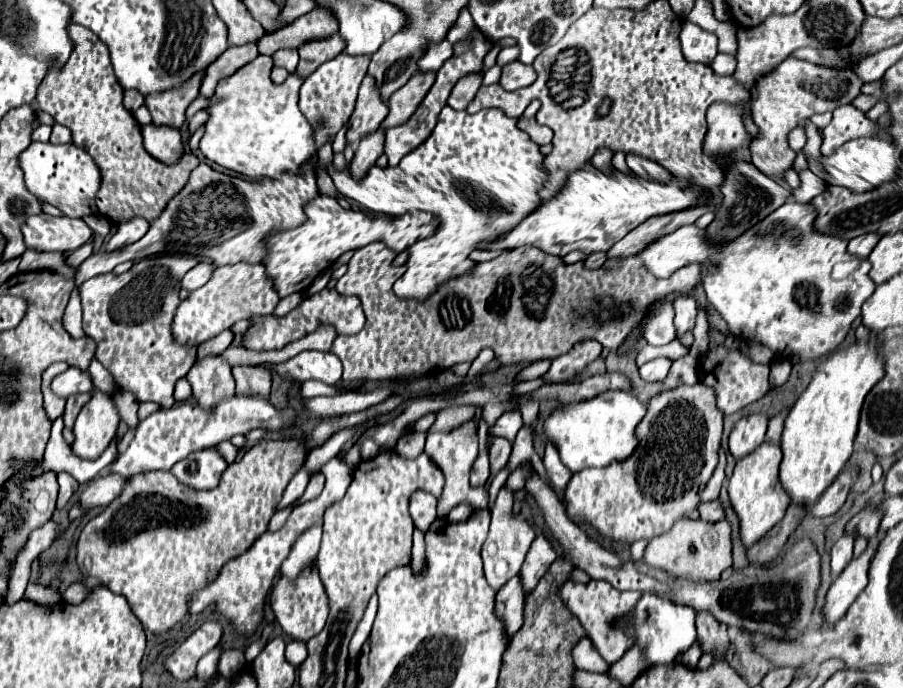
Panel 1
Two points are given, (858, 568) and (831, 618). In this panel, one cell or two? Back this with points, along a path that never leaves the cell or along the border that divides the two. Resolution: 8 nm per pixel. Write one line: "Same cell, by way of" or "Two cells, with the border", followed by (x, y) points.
Same cell, by way of (848, 580)

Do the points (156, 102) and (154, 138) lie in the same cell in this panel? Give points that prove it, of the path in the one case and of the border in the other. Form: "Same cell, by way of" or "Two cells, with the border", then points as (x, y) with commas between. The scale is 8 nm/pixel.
Two cells, with the border (153, 122), (155, 125), (158, 125), (159, 127), (177, 128), (179, 130)

